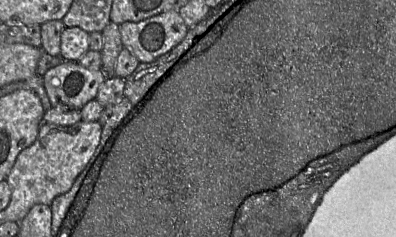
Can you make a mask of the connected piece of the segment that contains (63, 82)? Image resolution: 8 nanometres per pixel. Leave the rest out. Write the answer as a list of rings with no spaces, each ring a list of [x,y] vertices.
[[[64,61],[49,69],[43,76],[43,82],[52,107],[60,110],[81,110],[87,102],[96,98],[99,86],[107,76],[102,69],[90,70],[78,62]]]

